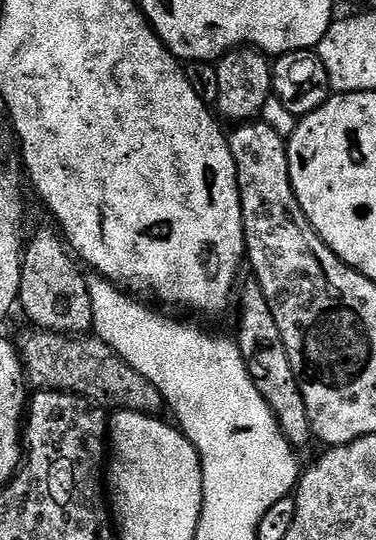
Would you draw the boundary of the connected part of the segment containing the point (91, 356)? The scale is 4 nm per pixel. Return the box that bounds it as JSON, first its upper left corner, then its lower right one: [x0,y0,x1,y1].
[20,331,163,414]

